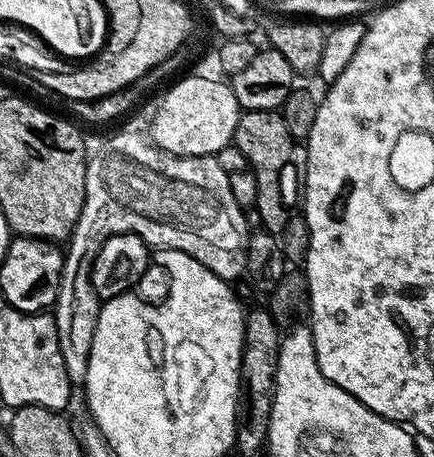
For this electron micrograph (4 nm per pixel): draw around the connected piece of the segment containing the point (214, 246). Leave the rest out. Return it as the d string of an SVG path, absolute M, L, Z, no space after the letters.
M124 129L121 133L106 138L104 146L89 156L82 215L78 215L78 223L66 242L64 266L54 306L58 347L62 347L66 375L72 386L76 387L72 390L67 407L67 412L73 418L88 413L88 403L84 400L84 391L80 387L86 383L86 371L90 367L90 346L94 343L94 327L98 327L102 304L102 299L92 286L92 264L98 251L102 251L102 243L106 243L106 239L110 239L115 233L133 233L141 237L149 247L156 248L157 245L161 251L186 251L186 255L198 259L198 263L214 271L214 275L226 282L235 282L235 277L245 276L244 255L248 248L250 226L244 217L244 209L235 199L232 181L233 178L219 166L215 156L179 157L159 149L151 140L146 139L145 134L143 137L132 129Z

